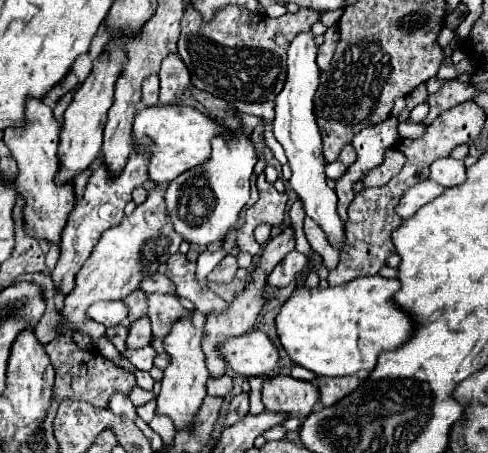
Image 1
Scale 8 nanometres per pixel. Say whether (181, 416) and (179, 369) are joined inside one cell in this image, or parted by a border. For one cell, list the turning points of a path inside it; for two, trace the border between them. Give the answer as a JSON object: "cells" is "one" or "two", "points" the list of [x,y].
{"cells":"one","points":[[181,393]]}

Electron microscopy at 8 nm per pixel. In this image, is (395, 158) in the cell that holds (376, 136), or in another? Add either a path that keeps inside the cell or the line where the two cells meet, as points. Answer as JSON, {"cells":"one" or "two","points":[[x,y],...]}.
{"cells":"two","points":[[362,180],[369,171],[382,163],[386,150],[390,146],[397,145]]}

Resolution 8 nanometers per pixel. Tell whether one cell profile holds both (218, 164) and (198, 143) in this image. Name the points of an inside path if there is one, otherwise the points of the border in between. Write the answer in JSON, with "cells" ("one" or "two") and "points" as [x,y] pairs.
{"cells":"two","points":[[177,178],[180,174],[205,164],[205,161],[209,160],[209,155],[212,155],[212,140],[217,137],[232,138],[234,130]]}

